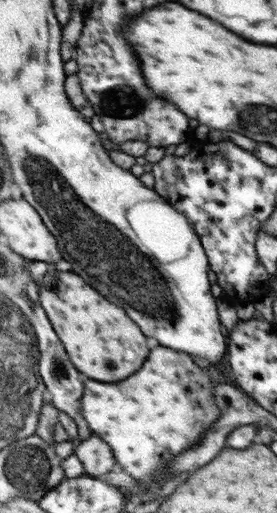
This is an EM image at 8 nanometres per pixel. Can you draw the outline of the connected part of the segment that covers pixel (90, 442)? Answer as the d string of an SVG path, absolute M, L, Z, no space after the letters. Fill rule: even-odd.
M91 434L74 446L74 455L83 466L83 475L103 479L112 470L115 460L111 448L97 436Z

